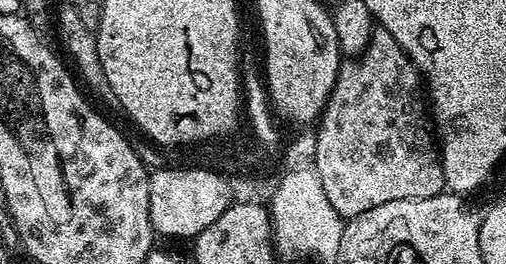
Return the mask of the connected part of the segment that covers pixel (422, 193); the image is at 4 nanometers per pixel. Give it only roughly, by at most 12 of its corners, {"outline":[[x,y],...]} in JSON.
{"outline":[[372,30],[313,167],[344,220],[444,193],[424,79]]}

